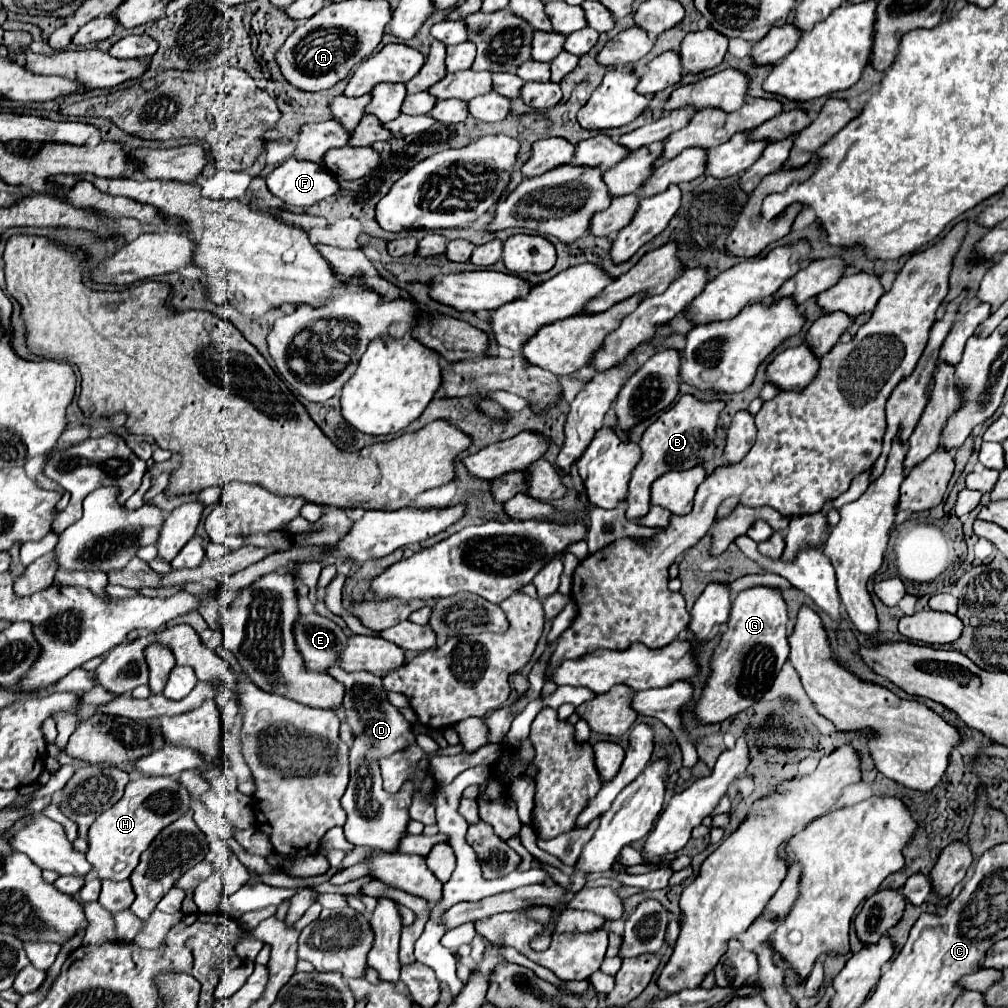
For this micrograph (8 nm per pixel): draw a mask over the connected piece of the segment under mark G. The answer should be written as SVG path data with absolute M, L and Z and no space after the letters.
M757 585L743 589L737 595L727 621L727 631L711 657L713 673L695 707L695 713L703 723L721 723L751 707L769 691L781 665L789 657L787 621L787 603L779 589Z

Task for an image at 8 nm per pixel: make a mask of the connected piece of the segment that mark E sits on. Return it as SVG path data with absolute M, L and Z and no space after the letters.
M315 613L299 617L295 639L299 641L299 651L311 671L327 671L329 667L339 665L341 651L349 641L335 621Z

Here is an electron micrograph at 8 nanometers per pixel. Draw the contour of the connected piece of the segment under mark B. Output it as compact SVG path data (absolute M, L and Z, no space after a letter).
M683 395L679 401L661 413L661 417L651 423L639 445L643 449L643 457L635 467L631 481L629 481L629 495L627 495L627 519L639 519L649 513L649 489L651 483L669 473L669 471L685 471L697 467L705 461L711 461L717 453L715 445L715 431L717 419L723 411L725 401L703 401L695 395Z

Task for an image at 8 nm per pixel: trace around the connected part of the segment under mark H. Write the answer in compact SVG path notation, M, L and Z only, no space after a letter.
M139 777L129 781L125 795L109 811L101 813L89 829L87 861L99 879L123 881L129 879L133 867L139 863L139 855L151 845L151 841L173 821L183 817L191 809L189 791L173 777Z

